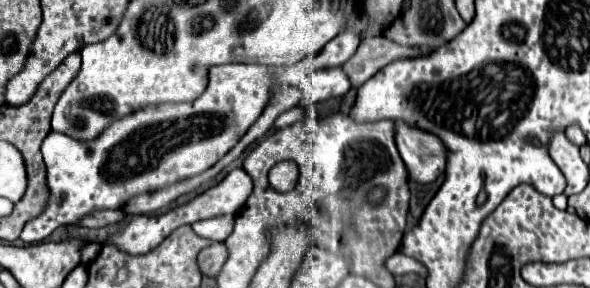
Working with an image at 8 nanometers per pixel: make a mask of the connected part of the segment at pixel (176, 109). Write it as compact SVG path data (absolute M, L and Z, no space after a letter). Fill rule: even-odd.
M346 30L330 40L318 56L304 58L296 66L280 68L278 72L264 66L250 68L250 64L214 66L210 70L208 88L200 98L184 104L154 104L142 108L130 116L114 120L98 138L88 142L78 142L60 132L50 132L42 142L50 198L42 214L24 226L20 240L26 244L42 242L56 228L68 226L94 210L122 208L126 200L136 194L152 192L208 170L258 120L272 98L276 82L300 84L320 68L338 68L356 52L358 44L360 40ZM250 82L258 84L260 90L256 94L250 92Z

